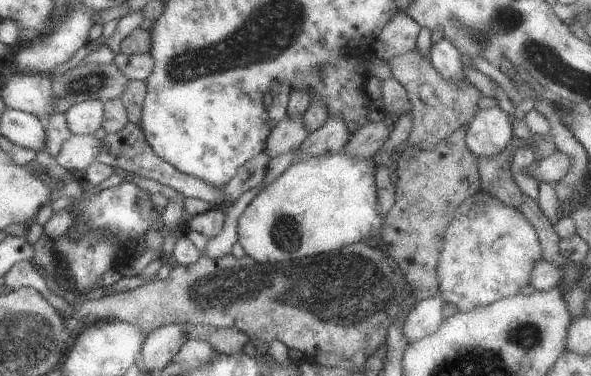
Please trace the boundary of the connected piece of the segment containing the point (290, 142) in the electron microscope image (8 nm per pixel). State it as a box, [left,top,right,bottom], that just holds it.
[264,116,308,158]

